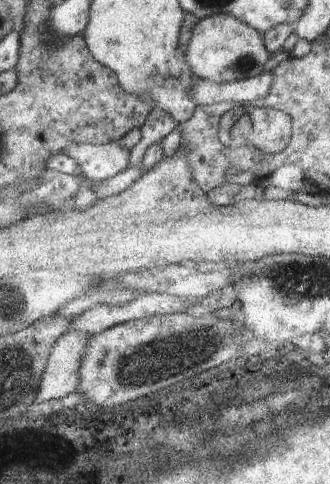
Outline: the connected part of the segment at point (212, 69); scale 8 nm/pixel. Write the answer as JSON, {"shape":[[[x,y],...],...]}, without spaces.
{"shape":[[[228,14],[215,15],[197,23],[193,31],[193,38],[185,50],[186,59],[191,68],[201,79],[209,79],[216,83],[232,83],[260,75],[265,70],[267,61],[274,56],[267,50],[264,36],[250,24]]]}

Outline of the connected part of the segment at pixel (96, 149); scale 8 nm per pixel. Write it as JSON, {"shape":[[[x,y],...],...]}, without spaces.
{"shape":[[[119,141],[102,145],[79,143],[78,145],[66,149],[63,153],[75,158],[75,160],[79,162],[84,172],[83,176],[91,181],[97,182],[106,181],[122,173],[124,170],[127,170],[130,167],[132,149],[125,148]]]}

